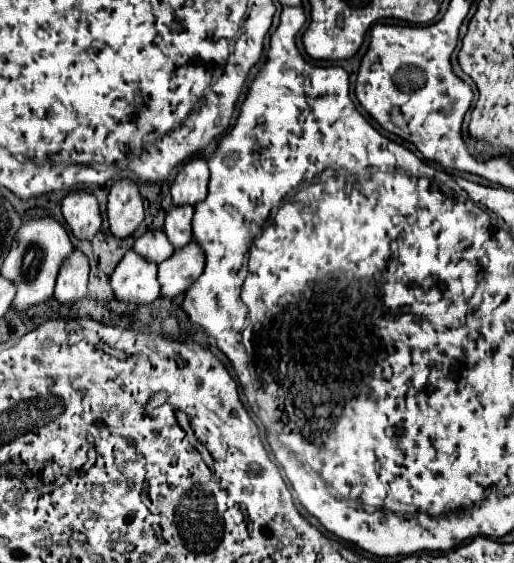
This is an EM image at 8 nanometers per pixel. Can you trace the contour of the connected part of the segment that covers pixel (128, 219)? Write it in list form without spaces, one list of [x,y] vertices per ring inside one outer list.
[[[125,178],[117,180],[109,190],[107,218],[113,236],[127,238],[143,222],[143,198],[137,182]]]

